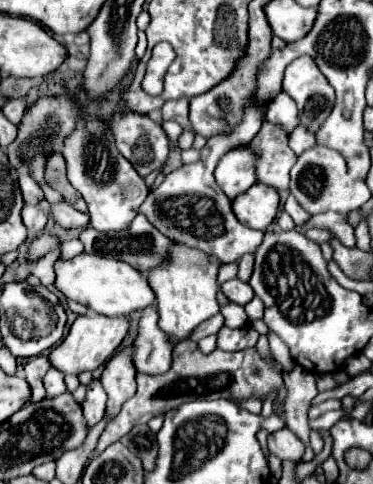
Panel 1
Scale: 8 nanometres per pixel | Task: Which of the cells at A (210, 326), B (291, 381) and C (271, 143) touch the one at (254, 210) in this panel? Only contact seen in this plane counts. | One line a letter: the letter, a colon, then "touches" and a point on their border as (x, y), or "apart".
A: apart
B: apart
C: touches (268, 185)

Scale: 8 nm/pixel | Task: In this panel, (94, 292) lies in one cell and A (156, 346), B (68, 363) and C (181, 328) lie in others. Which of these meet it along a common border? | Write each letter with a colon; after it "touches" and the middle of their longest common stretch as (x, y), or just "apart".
A: touches (147, 305)
B: touches (109, 315)
C: touches (151, 288)

